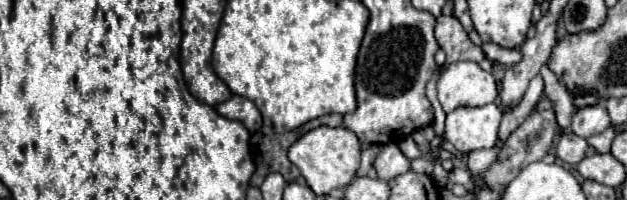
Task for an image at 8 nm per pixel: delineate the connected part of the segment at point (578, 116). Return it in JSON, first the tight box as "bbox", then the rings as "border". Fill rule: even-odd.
{"bbox":[572,104,610,138],"border":[[[600,104],[578,108],[574,118],[572,118],[572,132],[582,136],[582,138],[600,134],[608,126],[610,126],[610,116],[608,116],[606,108],[600,106]]]}

